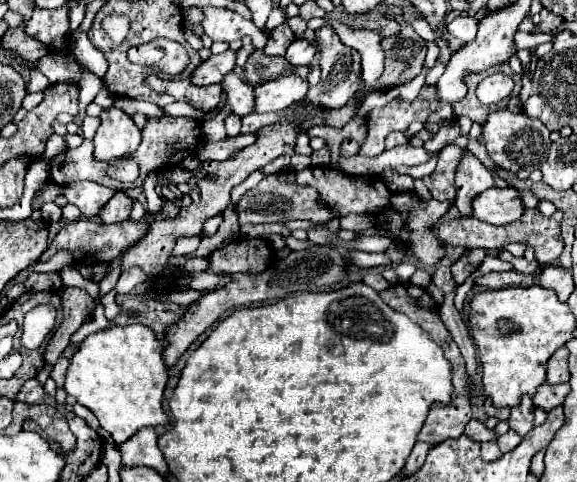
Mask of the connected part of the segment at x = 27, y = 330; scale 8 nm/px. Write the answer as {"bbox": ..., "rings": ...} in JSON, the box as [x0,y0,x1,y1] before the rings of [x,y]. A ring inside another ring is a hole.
{"bbox":[22,305,54,349],"rings":[[[42,305],[34,307],[32,311],[26,313],[26,319],[24,319],[22,345],[26,349],[38,349],[52,329],[54,329],[54,315],[48,315],[46,319],[42,319]]]}

